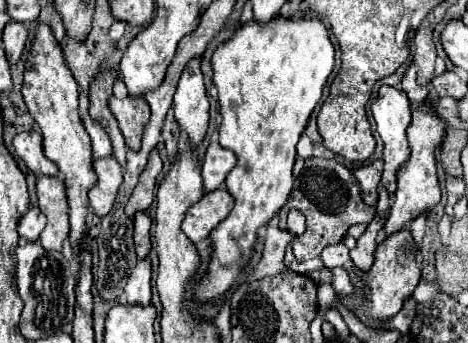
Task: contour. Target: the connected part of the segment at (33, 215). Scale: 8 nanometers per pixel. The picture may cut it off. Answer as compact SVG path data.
M31 208L21 220L19 220L19 236L25 240L25 242L35 242L39 238L39 234L43 232L45 228L45 216L43 212L39 212L39 208Z

